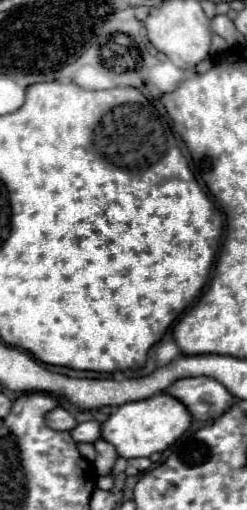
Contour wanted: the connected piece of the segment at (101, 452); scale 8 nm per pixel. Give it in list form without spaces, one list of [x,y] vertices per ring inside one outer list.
[[[98,439],[94,443],[96,447],[96,461],[94,461],[94,467],[98,471],[98,475],[110,475],[112,473],[112,467],[118,459],[118,453],[114,451],[114,447],[110,443],[106,443],[104,439]]]

